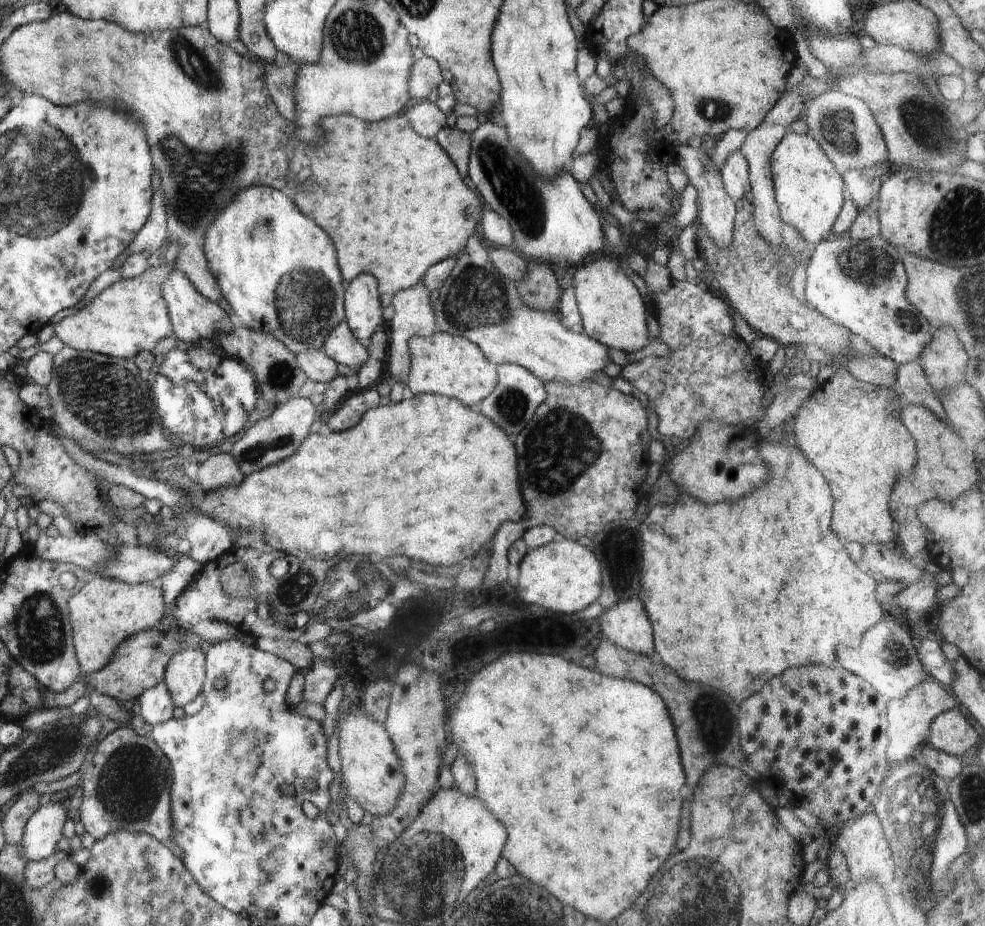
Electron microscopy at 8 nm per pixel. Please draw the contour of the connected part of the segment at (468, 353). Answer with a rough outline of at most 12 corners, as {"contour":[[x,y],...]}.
{"contour":[[412,337],[414,395],[470,408],[496,388],[497,365],[468,339]]}

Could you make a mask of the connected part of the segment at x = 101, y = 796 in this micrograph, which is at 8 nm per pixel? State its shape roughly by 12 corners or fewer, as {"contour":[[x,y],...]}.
{"contour":[[128,724],[79,784],[94,840],[172,838],[173,768]]}

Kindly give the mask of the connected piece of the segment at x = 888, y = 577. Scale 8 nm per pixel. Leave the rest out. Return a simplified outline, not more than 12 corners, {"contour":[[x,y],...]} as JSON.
{"contour":[[868,543],[866,566],[908,586],[925,571],[886,545]]}

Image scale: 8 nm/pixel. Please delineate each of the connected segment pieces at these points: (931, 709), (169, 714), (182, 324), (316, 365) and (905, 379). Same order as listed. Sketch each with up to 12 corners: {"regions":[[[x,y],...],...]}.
{"regions":[[[928,676],[889,699],[890,766],[927,744],[932,721],[959,708]],[[163,681],[144,692],[140,715],[155,727],[175,706]],[[182,270],[162,284],[173,333],[185,345],[228,334],[236,320]],[[322,348],[295,357],[307,378],[330,382],[338,376]],[[918,360],[897,366],[904,404],[920,404],[946,423],[946,411]]]}

